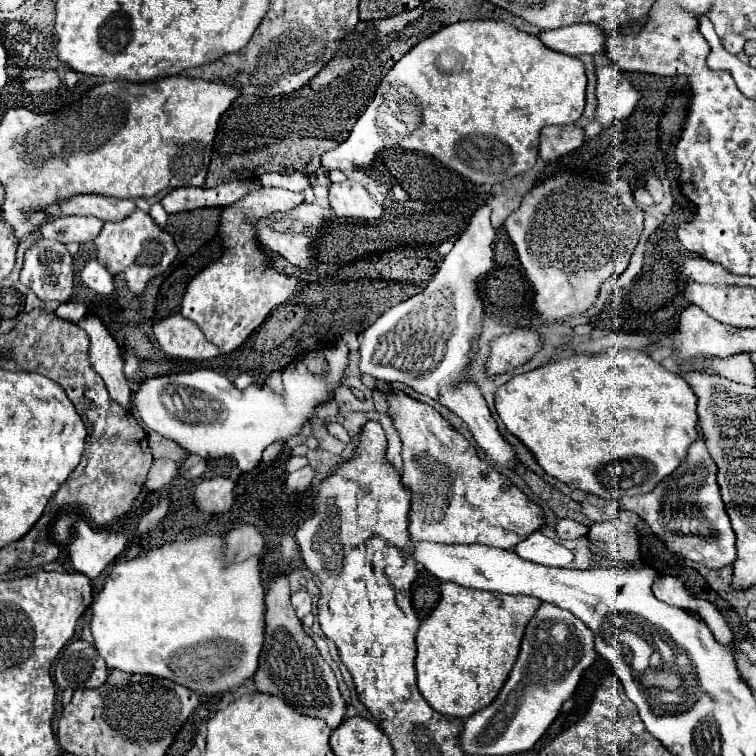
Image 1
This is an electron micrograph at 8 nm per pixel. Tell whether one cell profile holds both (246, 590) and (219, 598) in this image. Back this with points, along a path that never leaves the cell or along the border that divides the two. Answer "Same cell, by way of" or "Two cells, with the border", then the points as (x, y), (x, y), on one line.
Same cell, by way of (233, 587)

